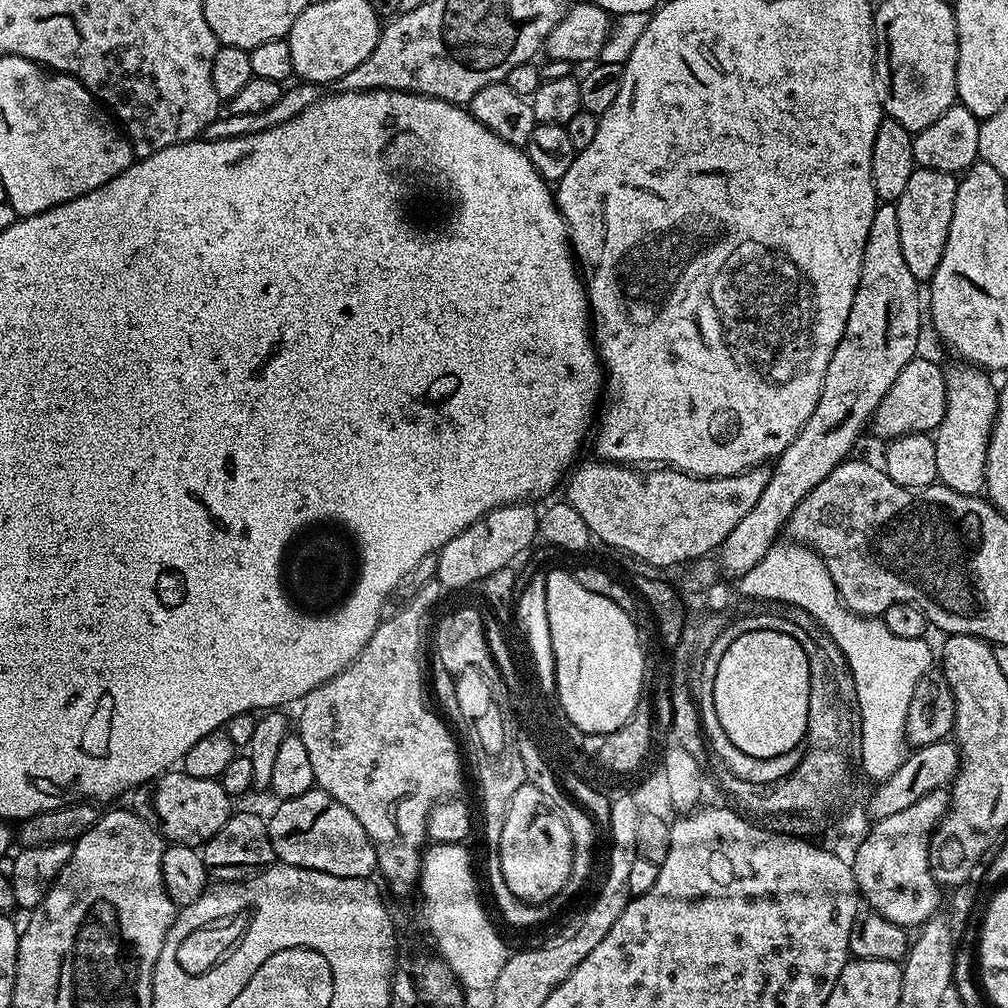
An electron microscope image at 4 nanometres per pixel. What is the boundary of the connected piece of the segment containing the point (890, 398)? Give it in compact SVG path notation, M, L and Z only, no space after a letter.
M923 354L912 357L906 366L902 366L902 374L894 378L894 386L886 390L886 398L878 402L870 421L870 432L883 442L891 442L899 436L908 436L914 432L935 433L936 427L946 414L946 378L945 369L939 368Z

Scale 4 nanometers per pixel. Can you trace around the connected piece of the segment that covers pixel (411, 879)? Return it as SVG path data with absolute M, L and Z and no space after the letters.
M437 579L431 580L426 586L422 586L422 590L418 590L418 594L414 594L411 602L398 614L394 614L394 618L381 620L380 625L374 630L370 642L366 642L362 654L358 654L358 658L354 658L354 662L350 662L350 666L343 668L340 673L327 680L322 686L310 690L310 694L306 694L299 705L299 708L301 708L298 735L302 738L303 744L306 745L310 767L314 769L315 787L320 788L326 794L330 794L330 798L342 802L342 806L346 806L346 810L350 810L350 814L354 814L354 818L358 818L358 822L362 822L362 826L376 851L376 867L379 875L384 875L385 881L383 880L383 883L385 885L388 883L396 892L408 892L411 888L413 891L417 887L417 881L420 879L422 853L426 848L430 810L435 804L453 799L459 793L456 791L459 790L460 783L464 780L463 774L460 773L460 752L456 749L455 738L452 737L454 735L453 729L435 711L432 713L428 709L427 702L424 701L424 692L426 696L426 672L424 676L423 670L420 669L420 623L423 622L424 615L431 610L432 603L439 598L440 592L442 593L442 585Z

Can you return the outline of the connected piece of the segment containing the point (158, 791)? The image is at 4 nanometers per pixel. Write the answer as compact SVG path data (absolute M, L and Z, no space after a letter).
M169 770L155 780L135 789L131 793L131 811L148 821L159 836L174 844L188 844L199 849L222 826L234 811L234 800L222 790L219 780L210 778L190 778L182 770Z

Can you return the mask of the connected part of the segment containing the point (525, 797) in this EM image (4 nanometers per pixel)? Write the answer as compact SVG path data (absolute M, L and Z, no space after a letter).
M525 782L510 798L502 826L500 861L506 886L525 904L547 904L563 893L572 869L572 831L538 786Z

